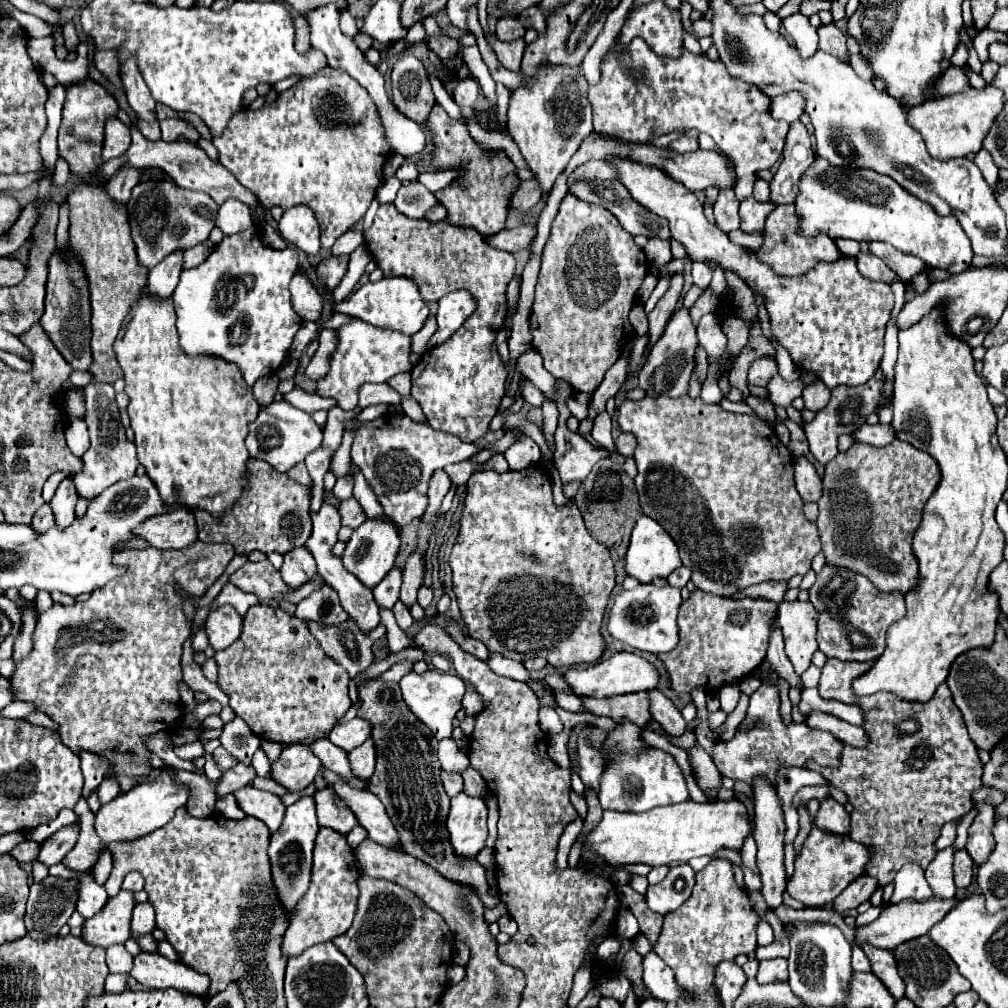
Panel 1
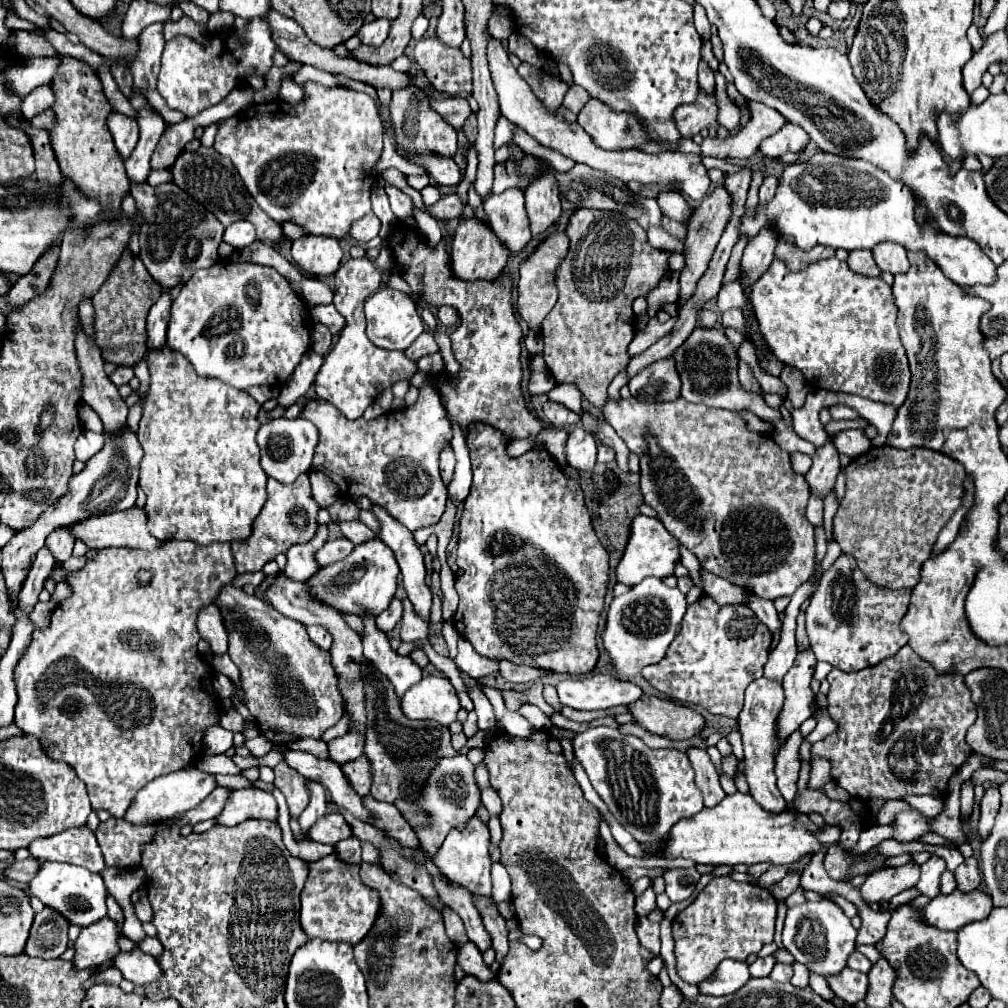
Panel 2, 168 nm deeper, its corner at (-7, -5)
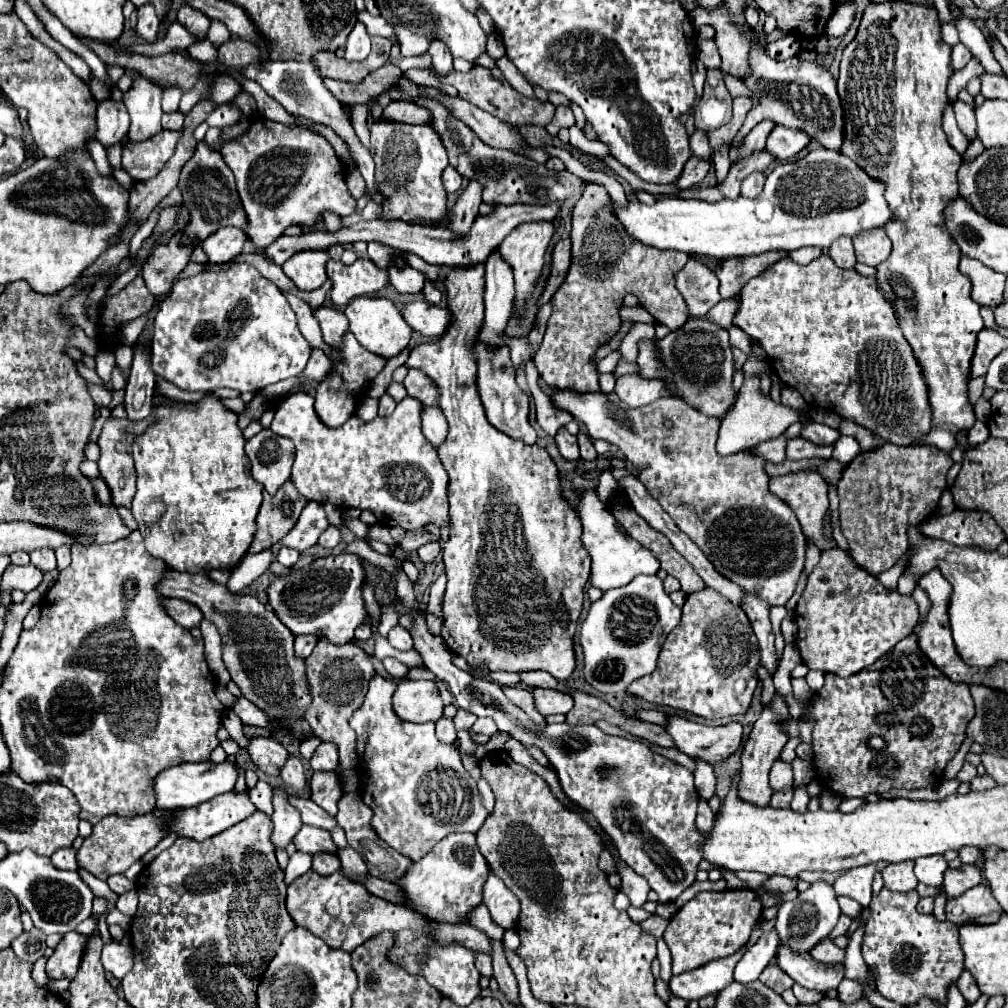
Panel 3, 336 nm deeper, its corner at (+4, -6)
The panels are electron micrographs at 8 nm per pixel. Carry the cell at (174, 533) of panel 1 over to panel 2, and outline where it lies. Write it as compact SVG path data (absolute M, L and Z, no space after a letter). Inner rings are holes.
M129 508L115 514L103 514L71 526L73 536L81 538L89 548L139 548L157 550L167 540L153 538L147 528L147 514L143 508Z

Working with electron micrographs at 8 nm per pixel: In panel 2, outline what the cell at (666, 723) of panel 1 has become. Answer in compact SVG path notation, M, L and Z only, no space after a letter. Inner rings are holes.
M687 748L685 750L693 770L695 770L695 784L697 788L703 792L703 798L705 798L705 806L707 808L713 808L717 806L727 794L723 792L721 788L721 782L719 782L719 772L715 768L715 764L711 762L711 758L707 756L705 750L699 750L699 748Z

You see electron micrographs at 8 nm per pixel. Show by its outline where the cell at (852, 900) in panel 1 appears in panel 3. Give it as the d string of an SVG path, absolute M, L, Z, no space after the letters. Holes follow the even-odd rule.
M914 861L888 865L882 871L882 875L884 875L884 885L890 891L912 891L918 885L918 879L914 875Z

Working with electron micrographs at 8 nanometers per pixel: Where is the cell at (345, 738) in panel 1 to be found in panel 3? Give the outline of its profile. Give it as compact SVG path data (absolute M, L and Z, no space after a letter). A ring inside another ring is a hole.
M320 743L310 759L312 771L332 771L336 765L338 765L336 747L332 747L332 743Z

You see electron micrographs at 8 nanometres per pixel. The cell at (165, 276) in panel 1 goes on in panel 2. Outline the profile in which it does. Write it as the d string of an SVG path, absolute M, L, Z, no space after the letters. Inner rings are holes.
M163 290L159 300L149 310L149 318L147 318L147 346L149 348L161 348L165 344L171 302L173 298L169 290Z

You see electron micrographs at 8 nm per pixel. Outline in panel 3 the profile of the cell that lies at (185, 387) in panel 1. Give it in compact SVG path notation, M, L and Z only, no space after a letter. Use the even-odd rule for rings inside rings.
M154 395L152 415L158 417L158 423L150 425L144 435L138 435L132 449L138 471L138 491L132 499L132 513L144 537L146 551L162 559L172 571L202 573L210 569L234 569L240 565L254 539L256 515L264 491L264 487L252 479L238 415L224 409L218 397L202 399L196 411L168 407L164 403L156 405L158 399L166 401L166 397Z

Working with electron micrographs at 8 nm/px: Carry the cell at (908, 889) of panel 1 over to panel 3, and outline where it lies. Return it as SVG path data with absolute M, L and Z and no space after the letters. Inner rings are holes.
M932 855L932 857L918 859L918 861L916 861L916 869L914 869L914 873L916 873L916 877L918 877L920 883L940 887L946 869L948 869L946 859L944 859L942 855Z

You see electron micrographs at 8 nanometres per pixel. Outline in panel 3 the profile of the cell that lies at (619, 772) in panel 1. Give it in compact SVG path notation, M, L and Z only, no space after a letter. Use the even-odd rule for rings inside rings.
M396 603L396 611L414 617L414 649L422 655L426 667L448 683L456 705L478 717L494 719L498 731L508 733L524 747L540 749L558 773L566 797L598 819L604 833L608 833L616 845L622 861L648 879L660 903L674 901L696 881L698 863L704 859L702 837L694 825L700 795L686 767L654 753L638 741L606 735L596 725L572 727L566 723L534 723L518 705L506 699L500 685L490 679L476 679L458 669L444 641L430 635L420 615L408 611L400 603Z

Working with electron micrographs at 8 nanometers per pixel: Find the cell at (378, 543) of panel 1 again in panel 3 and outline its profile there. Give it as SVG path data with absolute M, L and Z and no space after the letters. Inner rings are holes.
M344 553L320 557L288 577L272 577L266 589L268 605L294 635L310 633L324 637L334 645L344 645L354 639L354 629L366 619L364 601L360 595L364 577L366 573L358 555Z

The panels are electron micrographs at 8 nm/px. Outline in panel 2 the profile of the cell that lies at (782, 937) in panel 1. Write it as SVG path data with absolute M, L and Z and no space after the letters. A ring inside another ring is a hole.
M797 961L793 962L792 967L795 974L791 978L791 984L793 986L807 986L809 984L809 970Z

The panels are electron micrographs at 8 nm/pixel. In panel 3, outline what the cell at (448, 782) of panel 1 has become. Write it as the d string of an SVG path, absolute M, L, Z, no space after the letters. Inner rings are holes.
M376 675L370 683L364 705L356 713L352 713L348 723L356 731L356 753L358 753L356 769L362 775L360 795L362 795L362 801L374 813L370 819L370 827L392 849L416 861L416 859L422 859L448 833L462 833L462 831L476 833L490 813L482 805L482 797L478 793L476 781L462 767L458 751L452 745L440 743L438 737L434 735L434 723L418 725L396 717L396 713L392 711L394 689L396 689L394 681L388 681Z

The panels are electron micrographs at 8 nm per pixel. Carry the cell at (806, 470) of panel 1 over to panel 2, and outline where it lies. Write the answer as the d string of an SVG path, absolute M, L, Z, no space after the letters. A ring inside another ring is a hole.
M811 496L809 498L807 520L811 520L813 526L821 526L823 524L823 498L819 498L819 496Z

